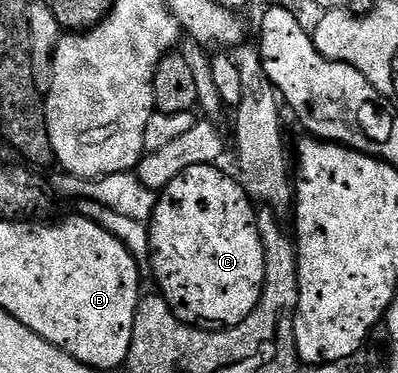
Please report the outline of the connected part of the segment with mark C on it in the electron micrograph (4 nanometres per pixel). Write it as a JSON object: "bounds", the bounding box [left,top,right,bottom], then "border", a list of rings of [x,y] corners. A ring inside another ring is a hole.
{"bounds":[150,165,264,328],"border":[[[194,165],[190,169],[186,169],[178,177],[174,177],[174,181],[170,181],[170,185],[159,192],[156,201],[156,211],[152,215],[150,230],[150,245],[152,246],[152,273],[151,278],[156,279],[159,294],[164,296],[171,309],[178,318],[184,323],[193,325],[219,325],[221,328],[237,327],[246,317],[250,317],[250,313],[258,305],[260,294],[264,288],[264,250],[262,249],[262,241],[260,234],[256,228],[257,212],[252,211],[254,208],[253,200],[249,199],[248,194],[240,188],[239,182],[235,178],[232,179],[221,168],[216,165]]]}

